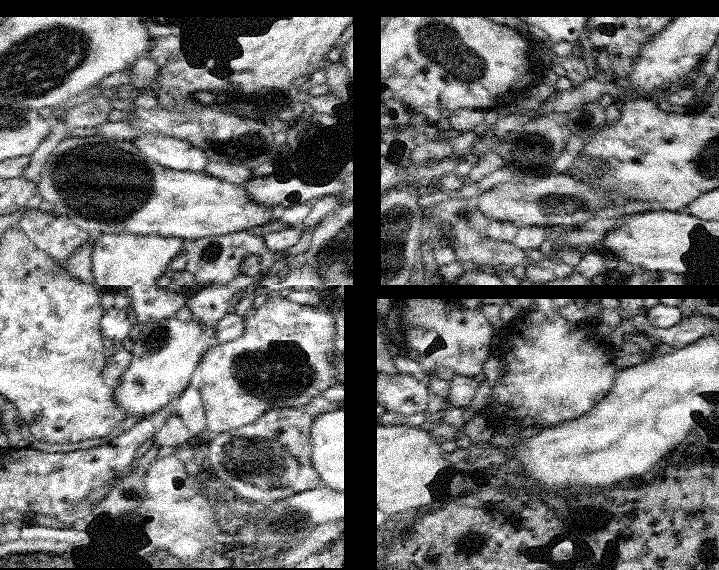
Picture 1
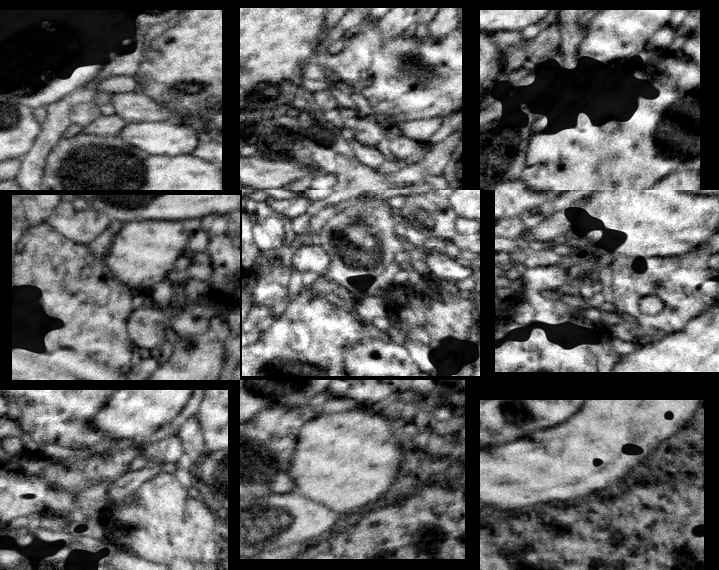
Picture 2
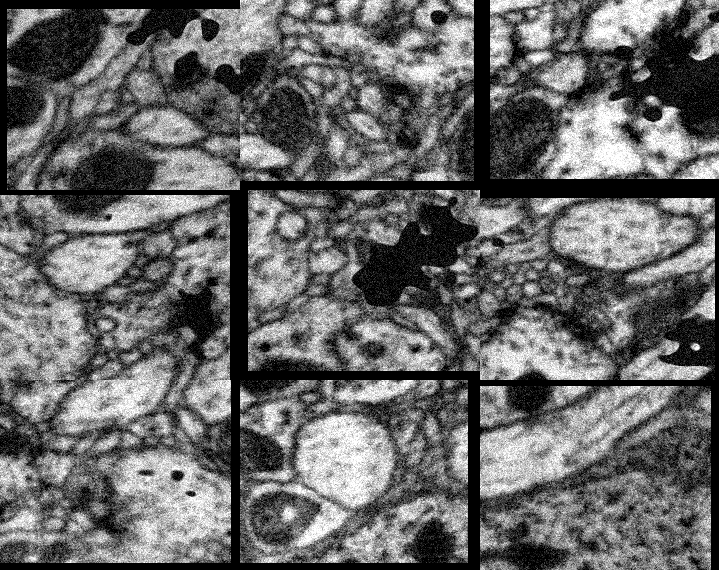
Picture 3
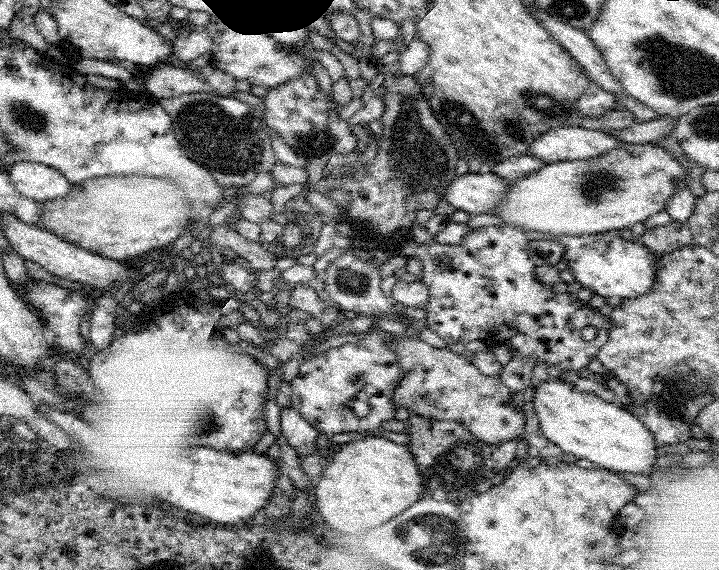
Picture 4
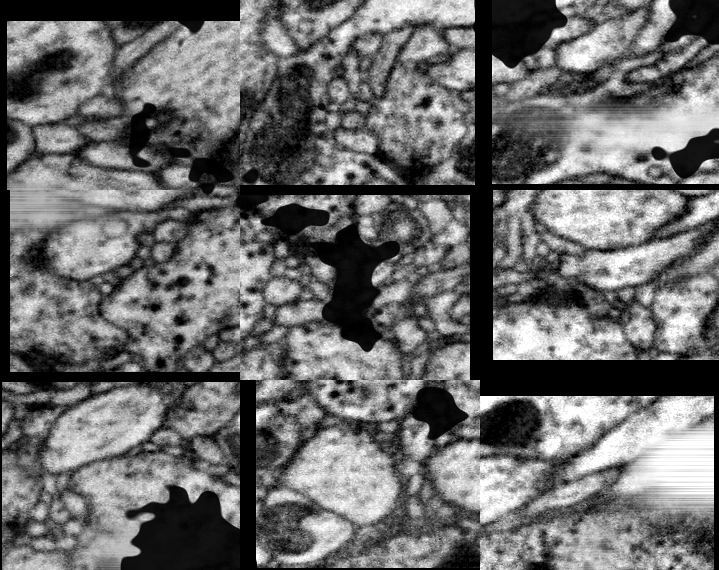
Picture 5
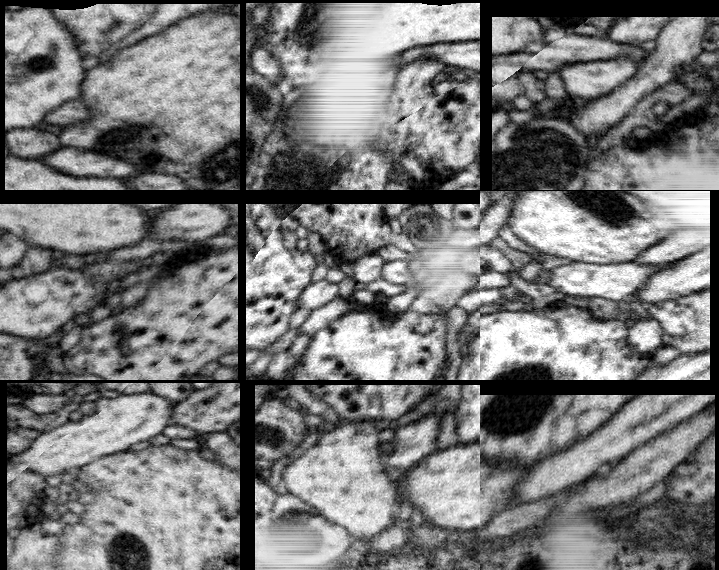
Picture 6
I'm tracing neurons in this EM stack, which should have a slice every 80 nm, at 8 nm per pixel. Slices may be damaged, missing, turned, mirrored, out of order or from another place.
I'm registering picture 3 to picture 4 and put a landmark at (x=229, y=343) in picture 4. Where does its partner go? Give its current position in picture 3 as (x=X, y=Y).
(x=489, y=328)

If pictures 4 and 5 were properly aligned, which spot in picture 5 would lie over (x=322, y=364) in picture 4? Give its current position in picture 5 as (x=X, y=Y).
(x=377, y=356)

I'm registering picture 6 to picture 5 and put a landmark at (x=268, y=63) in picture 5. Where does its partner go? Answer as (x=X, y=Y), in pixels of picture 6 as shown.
(x=275, y=95)

